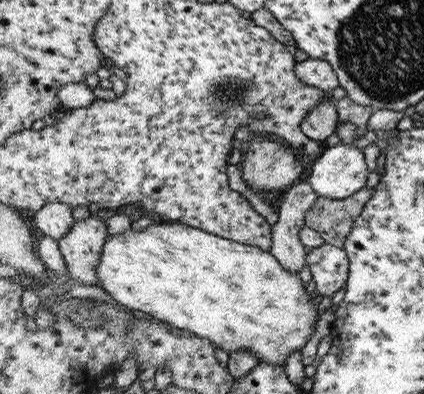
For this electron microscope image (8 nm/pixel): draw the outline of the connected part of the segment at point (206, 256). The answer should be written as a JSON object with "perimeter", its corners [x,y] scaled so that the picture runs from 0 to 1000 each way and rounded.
{"perimeter":[[[366,558],[340,584],[316,586],[304,581],[283,596],[259,596],[248,612],[248,627],[238,640],[238,668],[229,673],[229,701],[233,703],[233,728],[245,734],[264,759],[271,759],[283,774],[295,774],[321,789],[340,789],[349,799],[358,799],[366,810],[399,820],[420,835],[434,835],[465,855],[493,860],[509,883],[547,898],[561,888],[575,888],[604,901],[608,916],[618,924],[642,929],[675,926],[675,914],[684,909],[684,898],[712,888],[726,860],[741,845],[745,815],[750,815],[750,794],[745,794],[745,769],[731,754],[731,744],[722,736],[712,706],[705,693],[677,685],[656,660],[634,640],[608,624],[580,622],[571,614],[547,612],[542,604],[514,602],[514,594],[491,591],[486,584],[462,581],[432,566],[387,563]]]}

